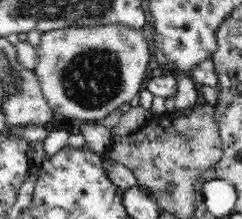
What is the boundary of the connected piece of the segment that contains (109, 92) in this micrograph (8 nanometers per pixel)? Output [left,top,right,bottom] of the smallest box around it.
[34,24,149,122]

